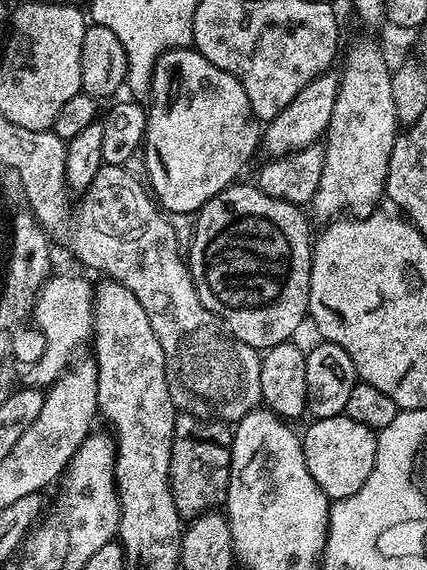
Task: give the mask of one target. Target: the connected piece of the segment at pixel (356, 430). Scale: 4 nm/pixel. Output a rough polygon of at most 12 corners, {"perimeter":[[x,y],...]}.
{"perimeter":[[343,414],[300,439],[330,501],[356,494],[376,462],[375,429]]}

